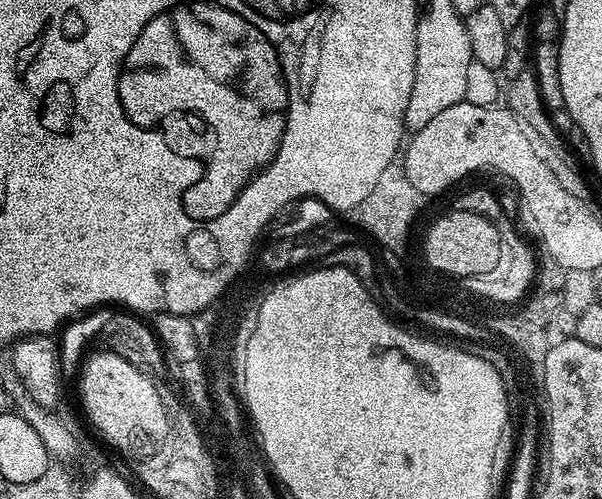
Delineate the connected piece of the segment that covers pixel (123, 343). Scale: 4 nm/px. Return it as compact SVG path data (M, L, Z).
M106 305L98 307L86 314L78 315L76 319L70 319L59 331L59 354L61 357L62 376L76 376L81 370L83 356L86 354L89 342L93 340L93 334L99 334L106 338L110 346L117 348L123 355L128 355L134 362L142 362L153 369L160 368L160 356L163 348L157 342L157 336L153 334L153 328L144 318L130 313L125 309L114 309Z

